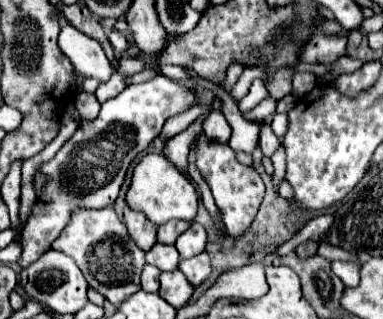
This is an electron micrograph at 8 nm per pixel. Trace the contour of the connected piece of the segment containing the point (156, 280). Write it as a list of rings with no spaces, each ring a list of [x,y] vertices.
[[[146,264],[142,272],[142,290],[158,292],[158,288],[160,288],[160,270],[156,266]]]

